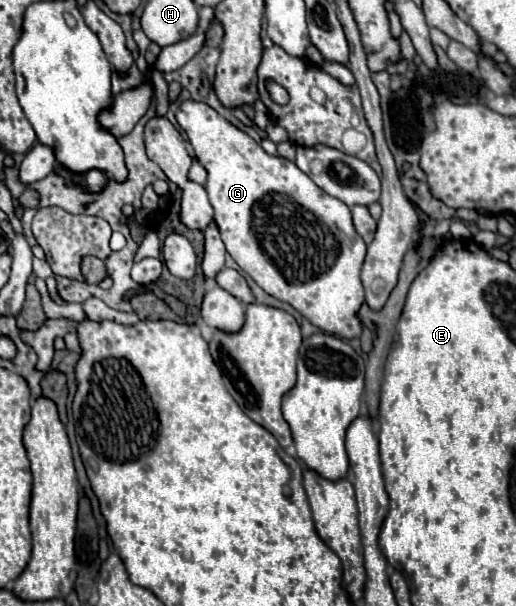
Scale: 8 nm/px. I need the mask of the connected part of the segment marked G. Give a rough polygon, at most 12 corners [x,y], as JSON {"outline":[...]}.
{"outline":[[208,104],[176,120],[224,246],[310,324],[358,338],[350,208]]}

